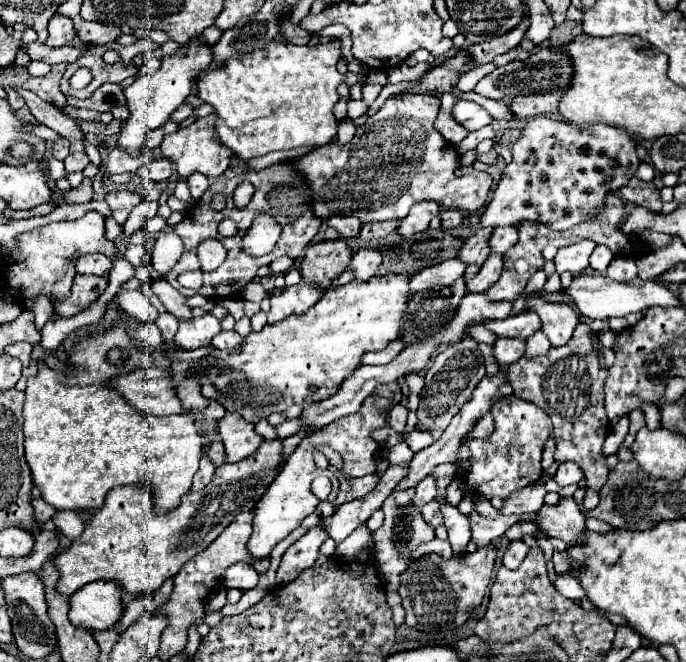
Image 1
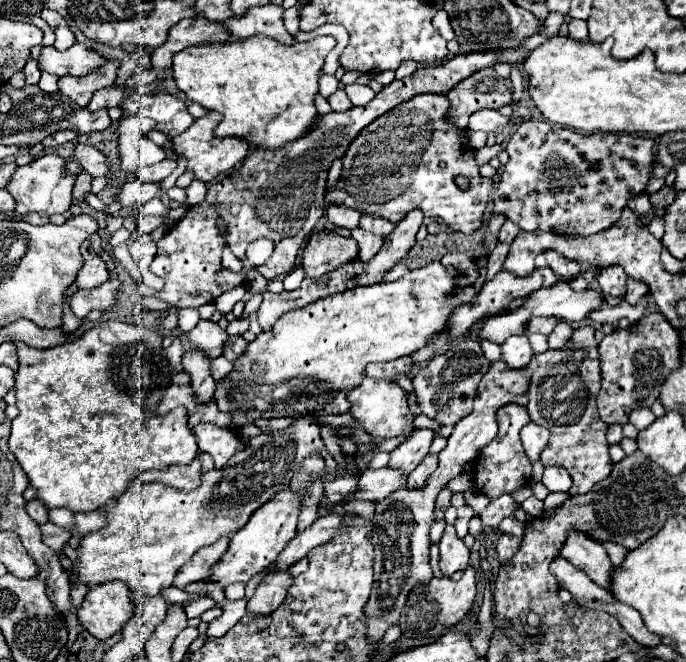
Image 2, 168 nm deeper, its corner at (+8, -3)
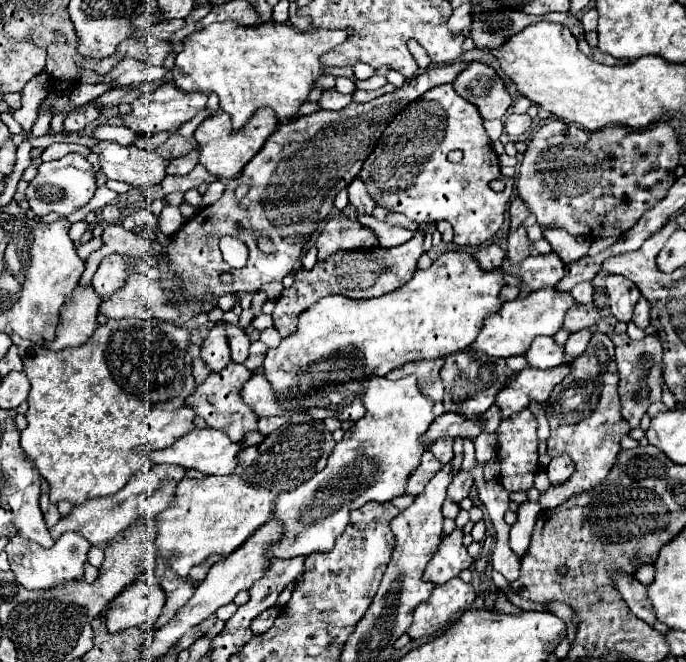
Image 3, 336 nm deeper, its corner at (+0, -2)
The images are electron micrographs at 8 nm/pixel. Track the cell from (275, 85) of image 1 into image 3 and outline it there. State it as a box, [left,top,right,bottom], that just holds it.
[171,21,347,131]

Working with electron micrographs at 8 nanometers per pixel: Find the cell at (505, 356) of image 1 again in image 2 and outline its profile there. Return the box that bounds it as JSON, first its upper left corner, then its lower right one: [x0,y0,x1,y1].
[501,336,533,368]

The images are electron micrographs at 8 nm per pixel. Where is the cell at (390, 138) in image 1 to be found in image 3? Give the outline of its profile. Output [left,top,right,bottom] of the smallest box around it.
[359,83,513,247]

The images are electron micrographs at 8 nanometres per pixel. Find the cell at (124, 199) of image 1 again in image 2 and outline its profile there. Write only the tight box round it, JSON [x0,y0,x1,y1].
[115,180,157,208]

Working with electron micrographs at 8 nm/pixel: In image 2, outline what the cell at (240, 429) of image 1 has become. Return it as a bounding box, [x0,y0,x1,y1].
[193,424,245,468]

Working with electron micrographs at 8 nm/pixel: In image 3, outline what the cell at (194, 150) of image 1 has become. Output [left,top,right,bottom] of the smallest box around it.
[195,107,279,179]

